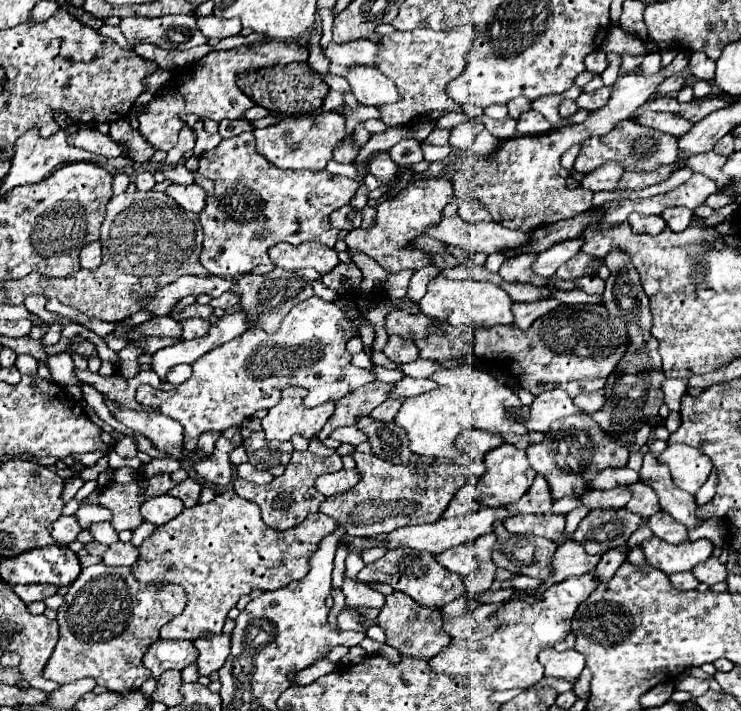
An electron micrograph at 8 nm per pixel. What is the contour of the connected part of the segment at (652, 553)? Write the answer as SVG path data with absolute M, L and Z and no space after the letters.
M651 537L641 543L641 549L655 569L671 575L679 571L691 571L697 563L707 561L713 551L713 543L709 539L699 539L671 545L659 537Z

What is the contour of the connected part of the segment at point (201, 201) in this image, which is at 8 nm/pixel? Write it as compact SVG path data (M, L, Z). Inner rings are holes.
M169 185L165 189L169 197L173 197L185 211L201 213L205 207L205 189L199 185Z

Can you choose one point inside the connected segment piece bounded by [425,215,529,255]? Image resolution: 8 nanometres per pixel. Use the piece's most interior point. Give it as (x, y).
(487, 237)

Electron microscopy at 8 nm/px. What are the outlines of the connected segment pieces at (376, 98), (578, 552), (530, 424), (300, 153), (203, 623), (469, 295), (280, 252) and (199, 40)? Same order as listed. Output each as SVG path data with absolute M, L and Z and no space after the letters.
M351 65L345 79L357 101L363 105L377 107L381 103L395 103L399 99L393 81L375 67Z
M569 539L565 543L561 543L557 547L557 553L555 553L555 559L553 559L553 577L545 579L545 585L539 587L539 589L531 589L527 593L541 593L545 591L549 585L553 583L559 583L571 575L583 575L583 573L589 573L595 569L595 565L599 563L601 555L589 555L585 553L585 547L583 545L577 545L577 541Z
M551 389L537 395L529 409L531 413L529 413L529 421L525 421L525 427L529 431L539 431L539 433L547 433L553 421L577 413L573 399L563 389Z
M317 111L309 115L283 117L279 123L265 129L255 129L253 133L257 137L257 153L261 153L275 167L293 171L309 169L317 173L325 169L333 157L333 149L345 137L345 119L335 111Z
M225 491L217 495L211 503L203 503L203 505L199 503L191 509L183 509L179 517L157 527L155 533L141 543L139 559L133 565L133 573L135 573L135 579L141 583L149 583L149 585L177 583L183 587L187 595L187 605L173 621L163 625L161 637L195 641L197 637L203 637L205 633L219 635L229 609L235 607L241 595L247 595L253 589L275 591L289 585L291 581L299 581L301 577L305 577L305 573L309 571L311 553L317 549L319 541L325 535L329 535L333 529L337 529L337 523L323 513L307 517L301 525L287 531L269 529L261 521L261 511L257 509L253 501L241 499L235 491Z
M437 275L429 281L425 297L419 301L421 313L433 319L449 321L451 325L465 325L465 323L477 323L485 327L493 325L511 325L511 297L491 281L475 281L475 279L463 279L463 281L451 281L443 275Z
M305 241L301 245L277 243L273 245L273 249L269 249L269 257L275 267L283 267L291 271L313 267L321 275L329 273L339 263L335 249L313 241Z
M165 15L157 19L125 17L119 29L131 47L137 43L151 43L161 49L191 49L209 41L199 31L195 17L187 15Z

